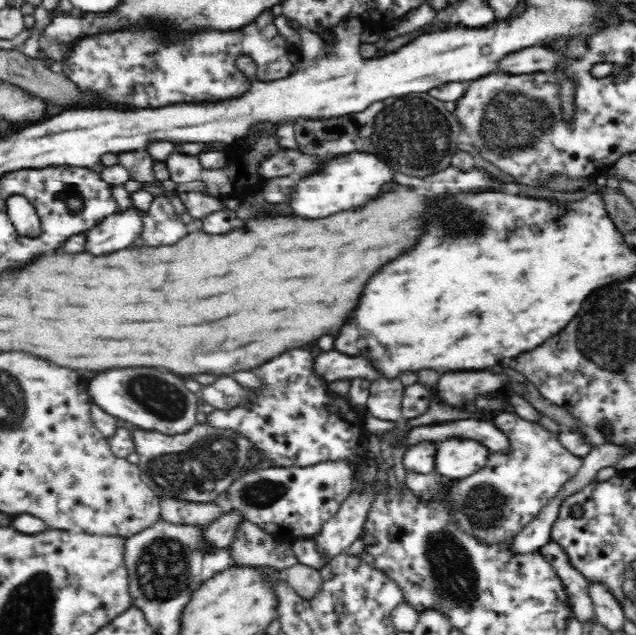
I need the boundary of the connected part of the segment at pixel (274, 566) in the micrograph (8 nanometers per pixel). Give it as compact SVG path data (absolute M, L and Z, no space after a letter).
M248 520L239 526L230 547L238 567L270 567L272 571L279 572L298 563L290 543L278 541Z

